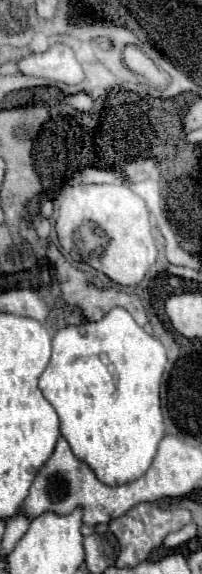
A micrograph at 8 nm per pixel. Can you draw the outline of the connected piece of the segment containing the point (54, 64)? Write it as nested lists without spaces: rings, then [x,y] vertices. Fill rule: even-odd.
[[[56,43],[48,51],[36,55],[26,55],[18,61],[20,73],[32,75],[32,77],[48,77],[48,79],[58,79],[62,83],[74,85],[82,81],[82,67],[78,59],[74,57],[74,51],[68,45]]]

